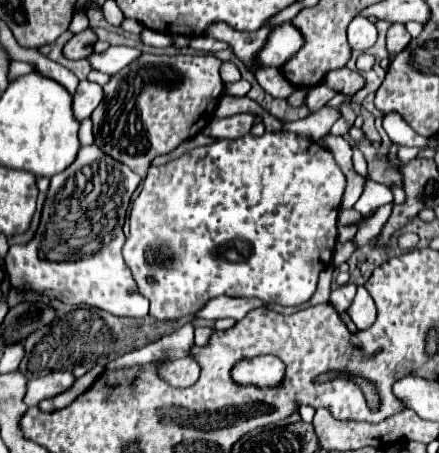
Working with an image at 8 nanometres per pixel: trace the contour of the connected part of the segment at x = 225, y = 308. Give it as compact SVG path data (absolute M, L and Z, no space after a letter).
M219 296L207 302L207 306L197 314L197 318L205 320L219 320L219 318L235 318L241 320L247 316L249 310L265 306L263 300L259 298L229 298L229 296Z

